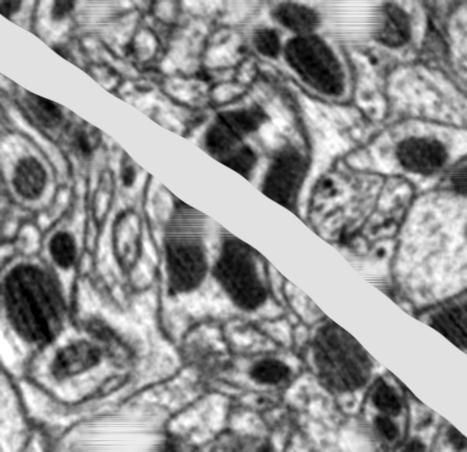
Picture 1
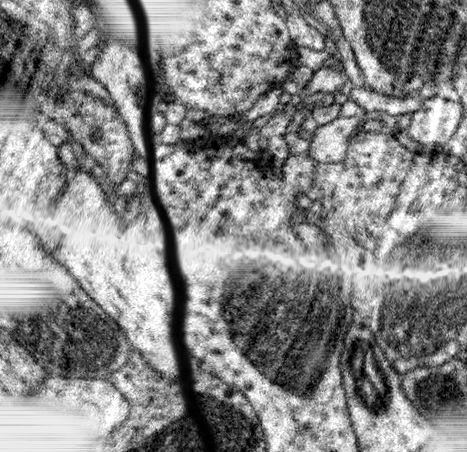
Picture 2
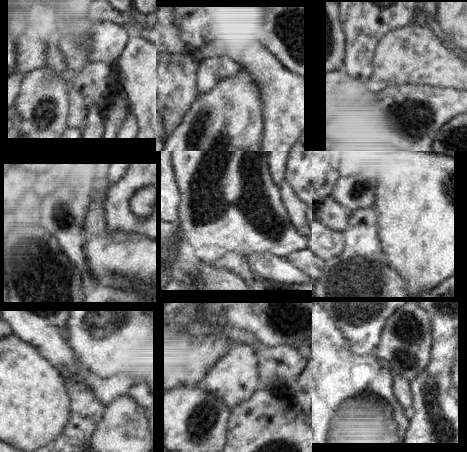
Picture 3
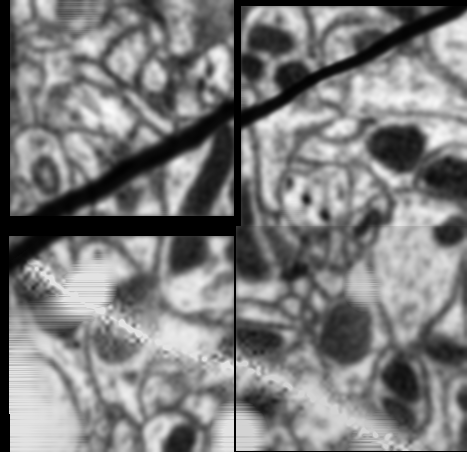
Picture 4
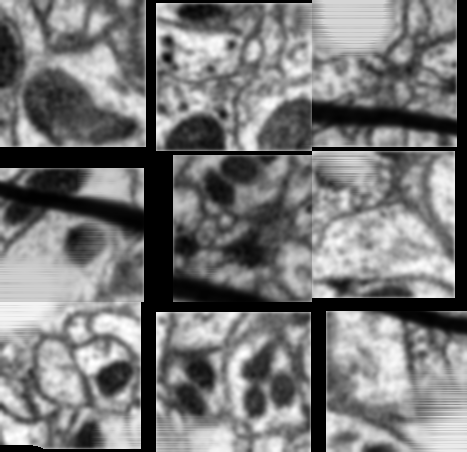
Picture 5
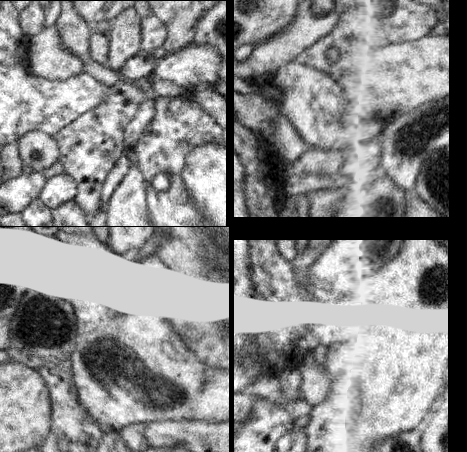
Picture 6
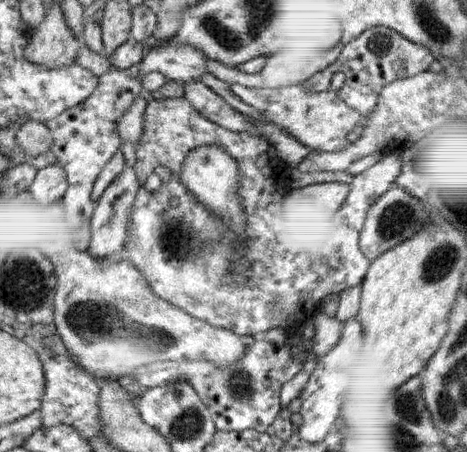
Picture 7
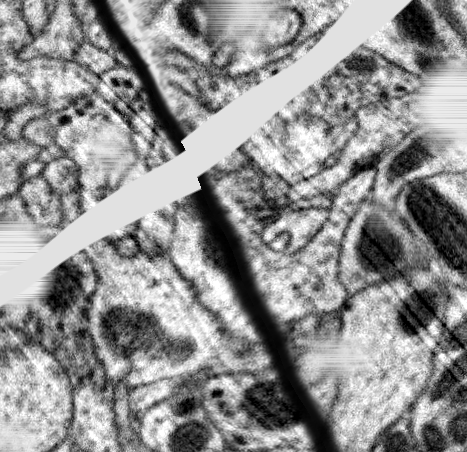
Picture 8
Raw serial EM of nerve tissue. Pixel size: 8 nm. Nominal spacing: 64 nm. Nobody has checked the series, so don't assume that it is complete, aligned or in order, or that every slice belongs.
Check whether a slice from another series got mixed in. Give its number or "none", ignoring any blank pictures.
2

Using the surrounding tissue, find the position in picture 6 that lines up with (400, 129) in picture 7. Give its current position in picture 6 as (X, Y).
(392, 101)

